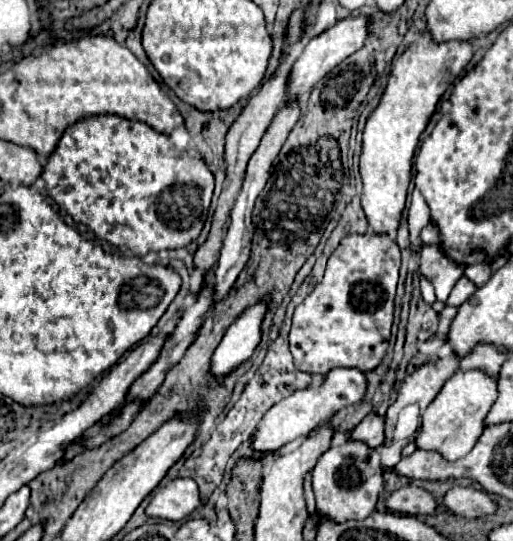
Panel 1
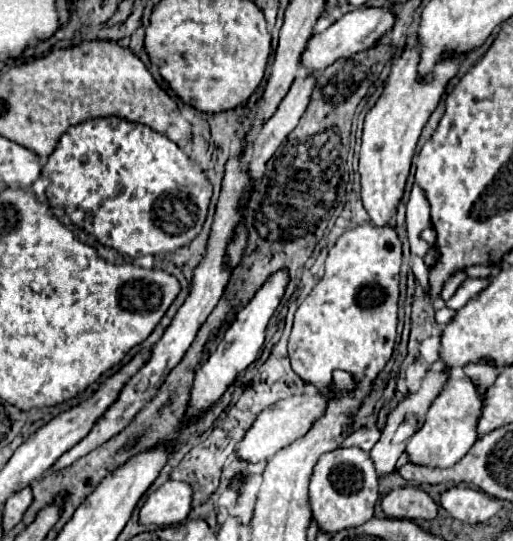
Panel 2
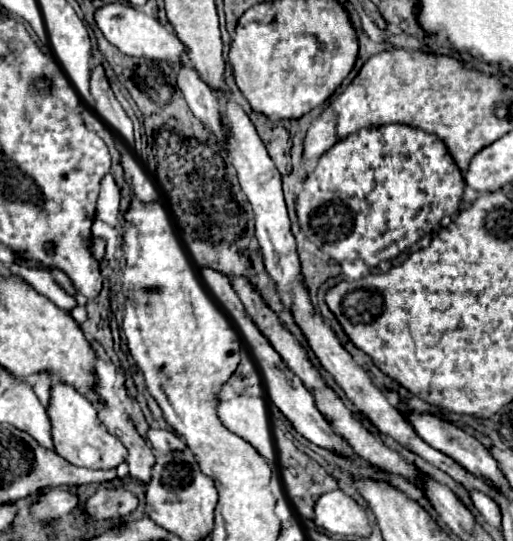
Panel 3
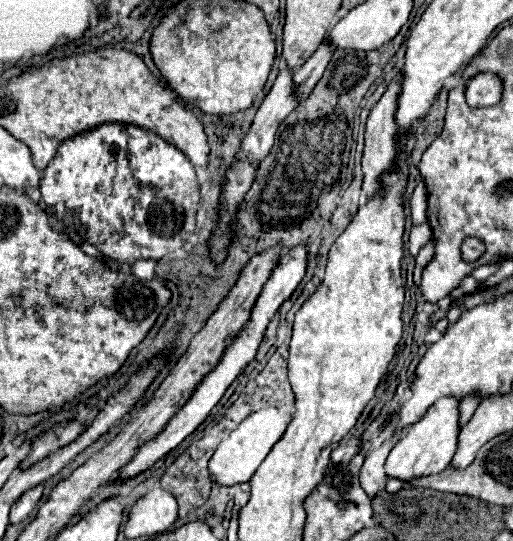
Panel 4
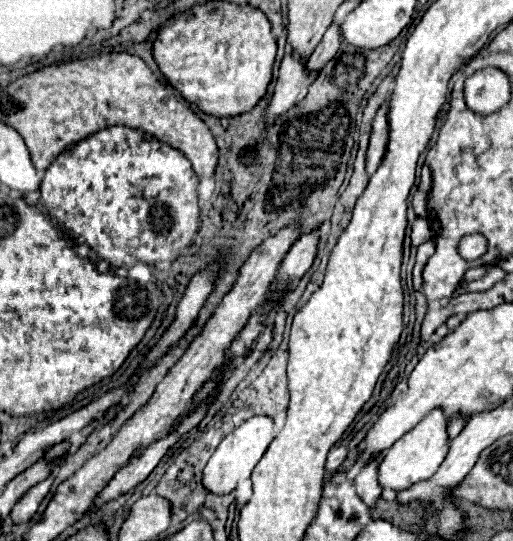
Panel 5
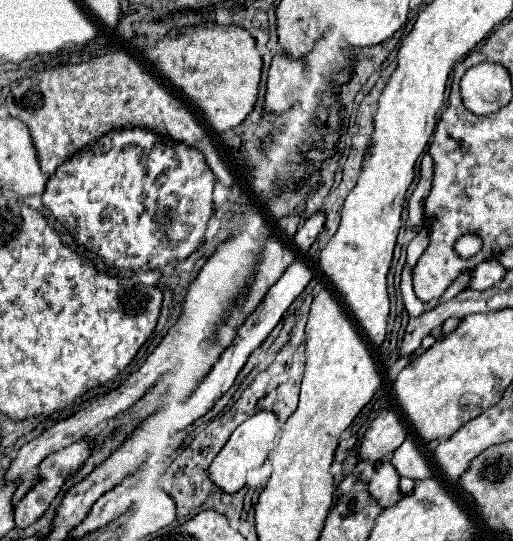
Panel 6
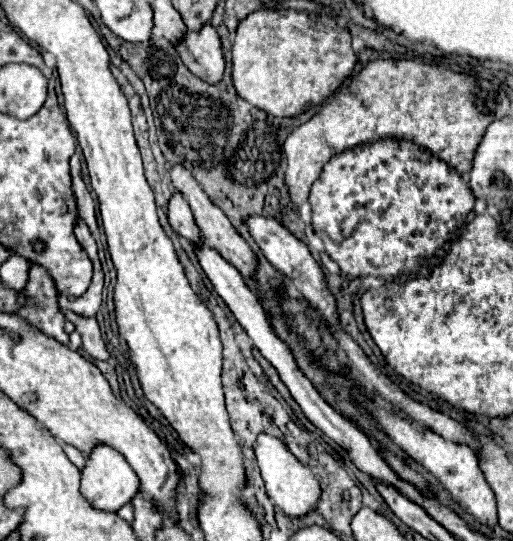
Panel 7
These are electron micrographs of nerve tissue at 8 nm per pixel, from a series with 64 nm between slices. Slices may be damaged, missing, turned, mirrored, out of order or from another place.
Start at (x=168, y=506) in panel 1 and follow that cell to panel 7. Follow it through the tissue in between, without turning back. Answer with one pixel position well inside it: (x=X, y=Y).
(x=372, y=530)

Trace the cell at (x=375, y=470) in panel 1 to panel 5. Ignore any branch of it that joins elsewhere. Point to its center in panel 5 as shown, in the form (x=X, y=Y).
(x=342, y=515)

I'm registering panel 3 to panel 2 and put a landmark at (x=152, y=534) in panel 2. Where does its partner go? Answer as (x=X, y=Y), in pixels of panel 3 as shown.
(x=347, y=540)

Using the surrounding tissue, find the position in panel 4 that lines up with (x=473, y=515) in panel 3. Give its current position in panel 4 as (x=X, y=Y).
(x=35, y=513)

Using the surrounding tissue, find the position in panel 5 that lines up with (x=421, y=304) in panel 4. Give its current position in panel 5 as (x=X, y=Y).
(x=421, y=304)

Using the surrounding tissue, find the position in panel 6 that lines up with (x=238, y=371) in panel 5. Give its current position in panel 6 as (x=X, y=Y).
(x=252, y=356)

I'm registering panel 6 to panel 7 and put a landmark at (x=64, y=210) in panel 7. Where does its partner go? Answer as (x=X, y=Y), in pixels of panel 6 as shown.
(x=443, y=209)

